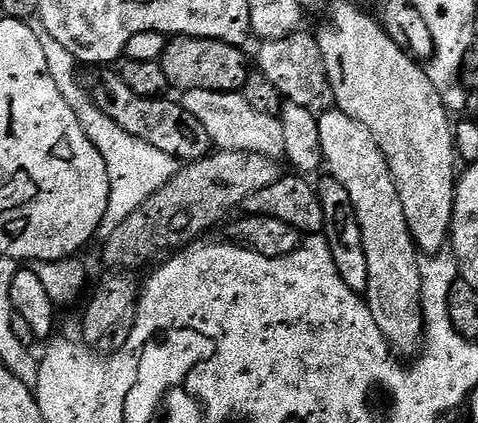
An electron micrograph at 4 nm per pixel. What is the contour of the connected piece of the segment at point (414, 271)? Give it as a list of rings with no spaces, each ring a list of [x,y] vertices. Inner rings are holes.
[[[331,109],[317,116],[319,123],[320,145],[325,166],[330,166],[329,174],[344,189],[348,189],[348,197],[352,197],[352,205],[356,209],[356,221],[360,225],[360,233],[364,241],[364,253],[368,257],[368,285],[364,298],[372,313],[372,321],[380,325],[380,333],[390,343],[395,356],[413,356],[424,343],[424,318],[422,316],[422,278],[420,277],[420,252],[410,236],[408,221],[404,217],[404,205],[400,205],[400,193],[396,189],[396,181],[390,172],[384,153],[376,145],[372,133],[360,121],[348,117],[343,111]]]

